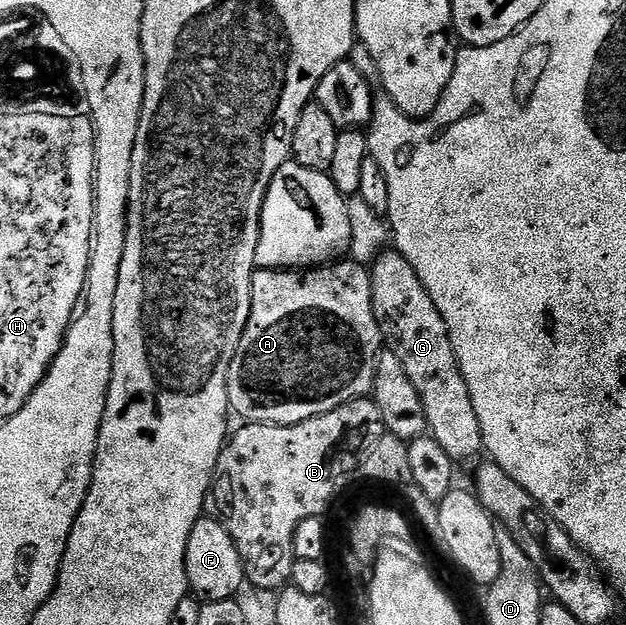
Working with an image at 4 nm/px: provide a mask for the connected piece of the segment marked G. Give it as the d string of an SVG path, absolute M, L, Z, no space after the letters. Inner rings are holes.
M397 250L381 252L374 259L369 274L372 306L378 328L382 332L382 339L389 352L396 354L396 358L400 358L400 366L404 366L404 374L412 378L412 386L416 386L416 394L420 394L429 435L433 436L436 442L440 442L440 446L444 446L446 453L455 462L472 459L477 452L483 451L480 418L476 418L476 409L472 407L472 394L468 394L468 386L456 362L456 354L452 350L452 342L448 338L448 330L444 326L444 318L440 310L436 310L428 290L424 290L420 278L416 278L416 270L408 266L408 258L401 256Z

